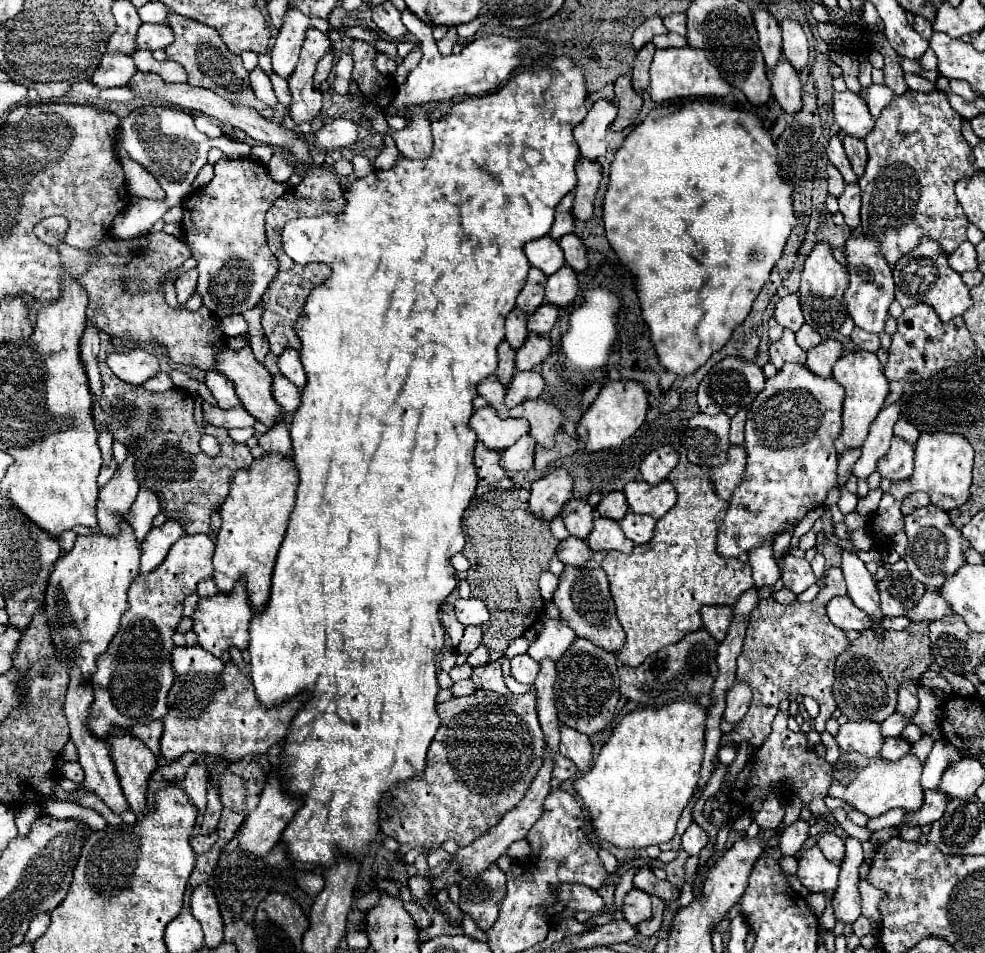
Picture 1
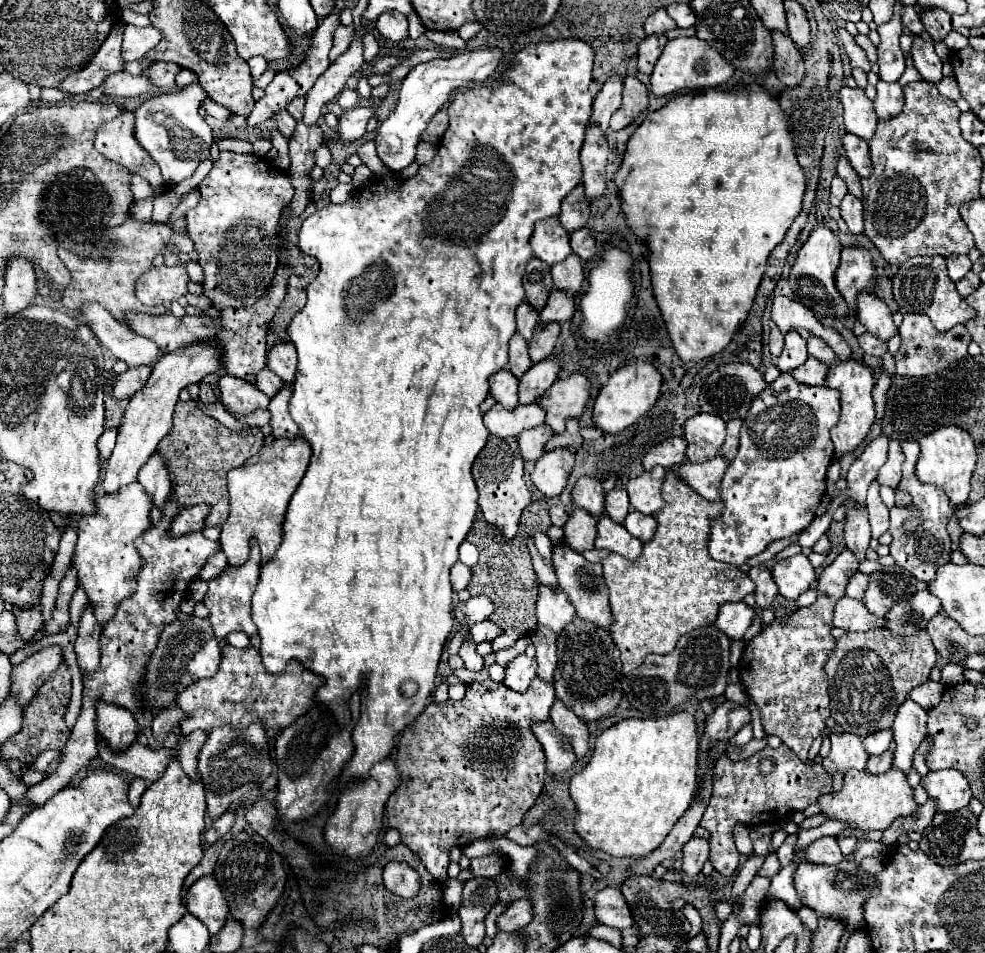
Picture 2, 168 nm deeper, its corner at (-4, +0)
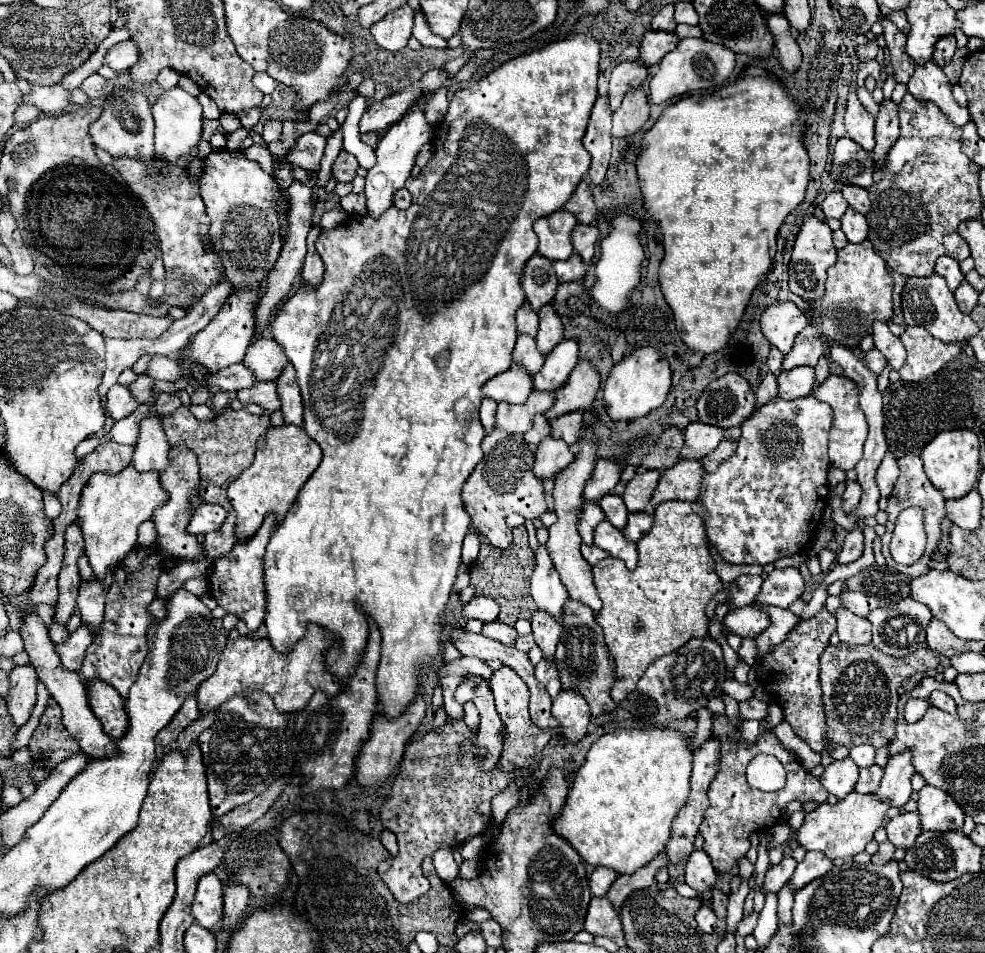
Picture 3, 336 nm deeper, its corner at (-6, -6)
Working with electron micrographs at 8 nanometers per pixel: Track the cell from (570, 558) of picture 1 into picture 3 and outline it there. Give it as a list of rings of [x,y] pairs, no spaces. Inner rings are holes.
[[[583,503],[583,509],[581,509],[581,517],[579,517],[579,523],[577,523],[577,529],[583,537],[583,543],[587,545],[593,545],[593,533],[595,533],[595,527],[605,519],[601,507],[597,503]]]

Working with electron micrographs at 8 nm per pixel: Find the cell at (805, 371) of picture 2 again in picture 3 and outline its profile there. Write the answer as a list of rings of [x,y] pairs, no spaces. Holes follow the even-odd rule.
[[[795,367],[791,371],[781,371],[777,375],[777,381],[779,381],[781,399],[807,397],[815,389],[815,369],[813,367]]]

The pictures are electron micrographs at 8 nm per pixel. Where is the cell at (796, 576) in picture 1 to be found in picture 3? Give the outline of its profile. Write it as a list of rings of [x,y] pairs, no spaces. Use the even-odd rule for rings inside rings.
[[[797,567],[775,569],[761,587],[757,595],[759,603],[769,603],[781,609],[789,609],[793,601],[797,601],[805,591],[805,579]]]

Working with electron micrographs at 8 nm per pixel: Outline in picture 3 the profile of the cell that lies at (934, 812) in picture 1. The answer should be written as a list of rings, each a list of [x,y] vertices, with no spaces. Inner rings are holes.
[[[901,813],[897,817],[893,817],[887,827],[887,837],[895,847],[911,847],[915,843],[915,839],[921,835],[921,817],[915,813]]]

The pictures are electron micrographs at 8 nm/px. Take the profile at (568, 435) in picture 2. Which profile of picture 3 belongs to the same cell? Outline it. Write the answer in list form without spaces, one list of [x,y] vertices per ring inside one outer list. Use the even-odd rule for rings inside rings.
[[[579,411],[561,415],[559,419],[551,421],[551,437],[563,439],[567,445],[575,445],[579,441],[581,429],[583,429],[583,415]]]

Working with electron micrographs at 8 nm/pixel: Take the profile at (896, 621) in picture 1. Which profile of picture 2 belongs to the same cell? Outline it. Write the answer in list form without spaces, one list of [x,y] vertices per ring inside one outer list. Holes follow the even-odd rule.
[[[841,597],[835,607],[833,625],[845,631],[869,631],[875,627],[883,627],[883,619],[867,613],[861,601],[851,597]]]

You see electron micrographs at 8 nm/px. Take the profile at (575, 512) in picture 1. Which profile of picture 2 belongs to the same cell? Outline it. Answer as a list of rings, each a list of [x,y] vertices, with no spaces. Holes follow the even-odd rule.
[[[581,477],[573,487],[573,505],[579,509],[587,509],[591,515],[601,515],[603,505],[603,483],[595,477]]]

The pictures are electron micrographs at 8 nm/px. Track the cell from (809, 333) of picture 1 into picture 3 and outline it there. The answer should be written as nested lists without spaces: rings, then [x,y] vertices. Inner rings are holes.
[[[821,357],[819,363],[815,365],[815,375],[817,375],[817,385],[821,385],[831,373],[829,373],[829,359]]]

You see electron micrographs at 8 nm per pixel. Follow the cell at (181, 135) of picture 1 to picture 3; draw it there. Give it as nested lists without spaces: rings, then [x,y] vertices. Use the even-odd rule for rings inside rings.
[[[173,87],[165,91],[157,103],[153,105],[153,119],[155,119],[155,157],[167,163],[177,163],[181,157],[189,155],[201,141],[203,133],[203,117],[201,117],[201,103],[197,97],[185,93],[181,87]]]

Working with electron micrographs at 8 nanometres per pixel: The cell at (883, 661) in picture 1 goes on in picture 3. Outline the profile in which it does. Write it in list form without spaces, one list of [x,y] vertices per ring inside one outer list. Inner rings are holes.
[[[829,645],[821,655],[821,689],[827,717],[827,743],[855,747],[869,743],[873,747],[887,745],[895,735],[899,687],[913,673],[923,673],[939,665],[939,655],[921,645],[917,651],[897,659],[869,645]]]

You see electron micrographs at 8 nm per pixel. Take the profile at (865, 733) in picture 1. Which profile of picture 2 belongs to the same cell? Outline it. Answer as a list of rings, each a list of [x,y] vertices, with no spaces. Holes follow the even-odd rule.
[[[831,733],[831,751],[823,759],[823,769],[829,775],[841,773],[845,775],[849,769],[863,771],[867,763],[867,753],[863,753],[861,737],[853,737],[851,733],[843,735],[833,735]]]

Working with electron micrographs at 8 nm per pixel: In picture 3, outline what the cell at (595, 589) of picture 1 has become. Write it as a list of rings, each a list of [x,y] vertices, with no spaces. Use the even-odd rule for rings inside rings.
[[[589,431],[581,433],[581,439],[577,443],[577,453],[575,453],[575,461],[565,467],[557,477],[555,477],[555,489],[553,489],[553,499],[555,499],[555,513],[557,513],[557,523],[549,527],[549,541],[545,543],[553,565],[557,569],[557,573],[561,575],[561,581],[565,585],[565,589],[569,591],[573,601],[579,601],[587,607],[591,607],[595,613],[601,609],[601,599],[597,595],[595,583],[593,583],[593,569],[589,563],[585,563],[579,547],[581,547],[581,535],[577,531],[577,521],[579,521],[579,513],[581,513],[581,493],[585,487],[585,481],[591,477],[593,467],[595,467],[595,443],[591,439],[593,435]]]

